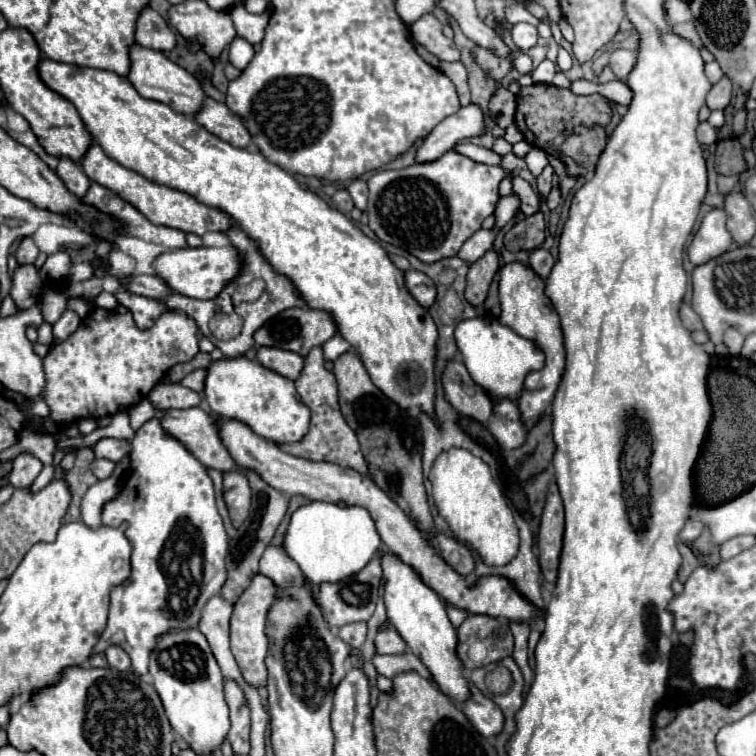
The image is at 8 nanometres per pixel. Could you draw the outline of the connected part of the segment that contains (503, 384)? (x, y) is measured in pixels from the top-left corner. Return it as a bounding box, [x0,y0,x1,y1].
[456,314,544,400]

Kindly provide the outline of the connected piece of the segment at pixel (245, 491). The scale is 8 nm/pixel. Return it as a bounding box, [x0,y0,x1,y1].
[222,470,252,528]

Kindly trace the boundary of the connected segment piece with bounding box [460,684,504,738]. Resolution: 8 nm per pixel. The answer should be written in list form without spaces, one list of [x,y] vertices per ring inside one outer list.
[[[470,684],[470,698],[466,698],[460,704],[466,718],[470,718],[470,724],[482,734],[482,736],[496,736],[504,726],[502,710],[492,702],[492,698],[484,696],[474,684]]]

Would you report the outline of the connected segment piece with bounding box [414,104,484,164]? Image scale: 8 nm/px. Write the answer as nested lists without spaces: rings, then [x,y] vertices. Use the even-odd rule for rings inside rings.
[[[468,104],[466,108],[460,108],[452,116],[444,118],[422,142],[422,146],[416,150],[414,162],[434,162],[442,154],[446,154],[456,142],[480,136],[484,134],[484,116],[482,110],[474,104]]]

